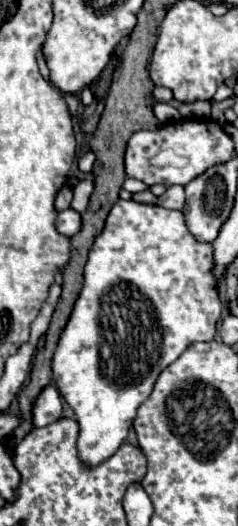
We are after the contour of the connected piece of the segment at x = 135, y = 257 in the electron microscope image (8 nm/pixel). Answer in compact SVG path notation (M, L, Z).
M118 200L112 206L104 230L90 248L82 290L52 360L52 380L80 424L78 456L86 466L96 466L118 450L128 436L138 406L150 396L158 374L192 342L210 342L214 338L222 302L220 282L212 274L212 250L210 242L192 238L180 210L134 200Z

